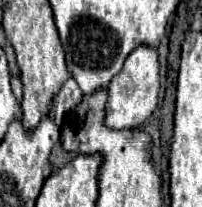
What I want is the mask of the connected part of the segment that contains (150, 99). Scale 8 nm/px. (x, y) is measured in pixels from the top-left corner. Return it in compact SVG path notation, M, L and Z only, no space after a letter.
M138 46L130 56L126 58L122 70L110 80L108 84L108 100L106 100L106 116L104 124L110 130L132 130L144 124L152 112L158 106L158 92L160 92L160 80L158 80L158 52L150 46Z

